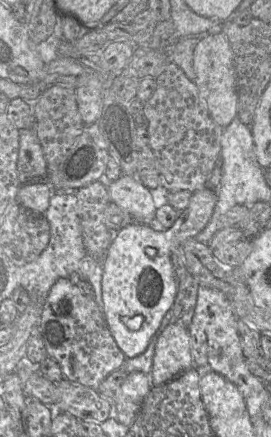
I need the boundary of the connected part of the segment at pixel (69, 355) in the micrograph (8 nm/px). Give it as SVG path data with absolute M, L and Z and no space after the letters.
M68 278L58 279L51 287L43 305L39 328L48 357L59 364L63 378L70 382L97 390L101 382L113 371L118 370L126 359L95 300L84 295L79 286L72 284Z

